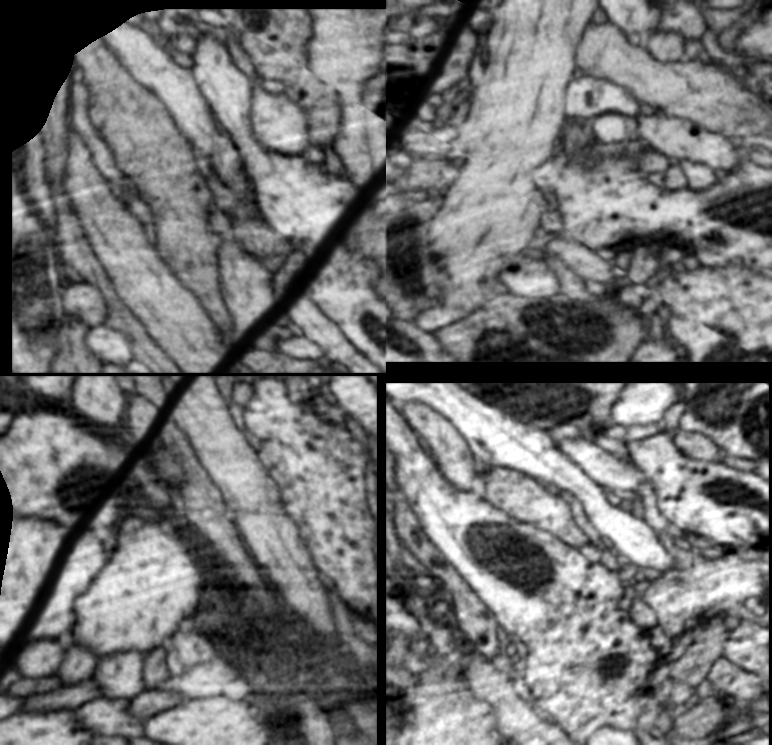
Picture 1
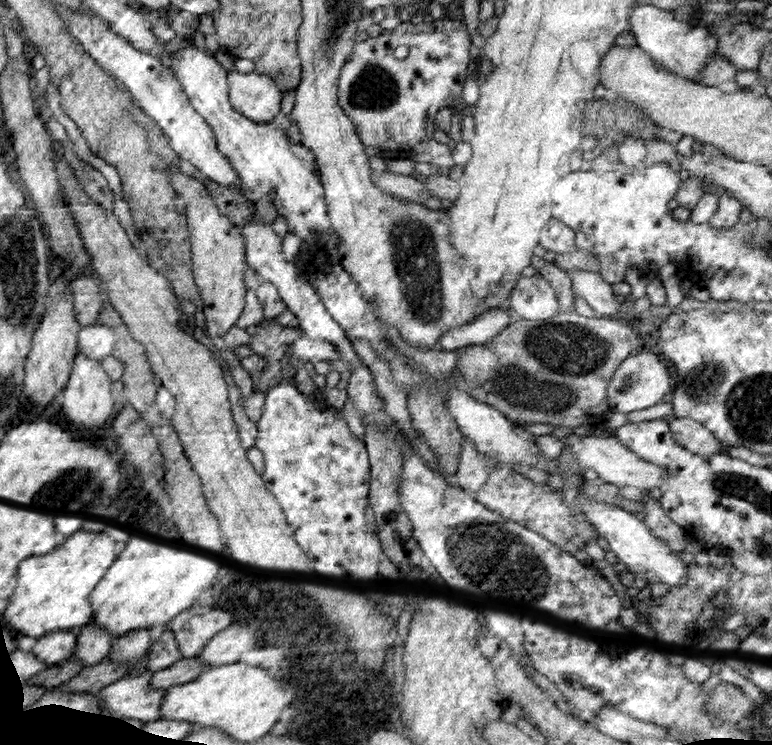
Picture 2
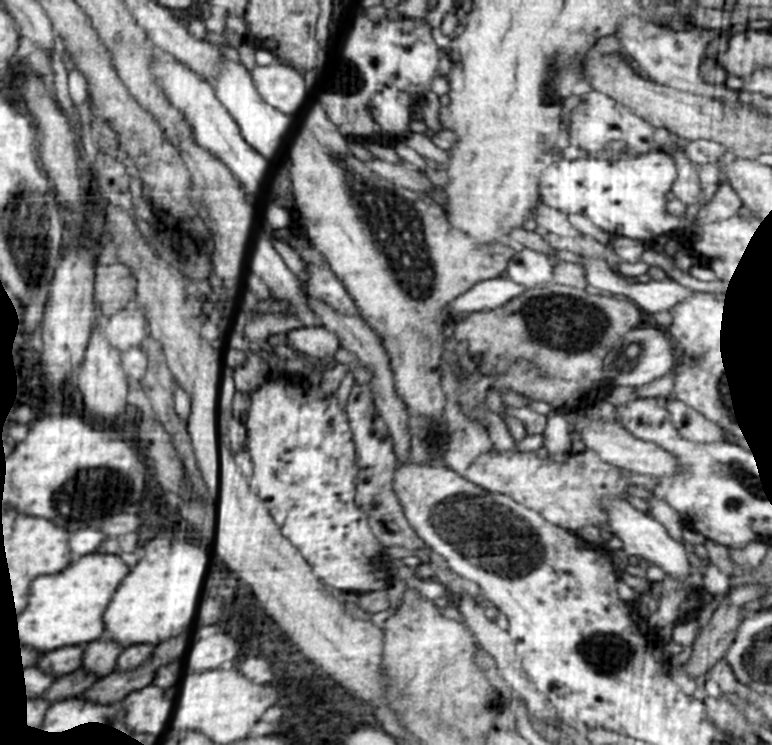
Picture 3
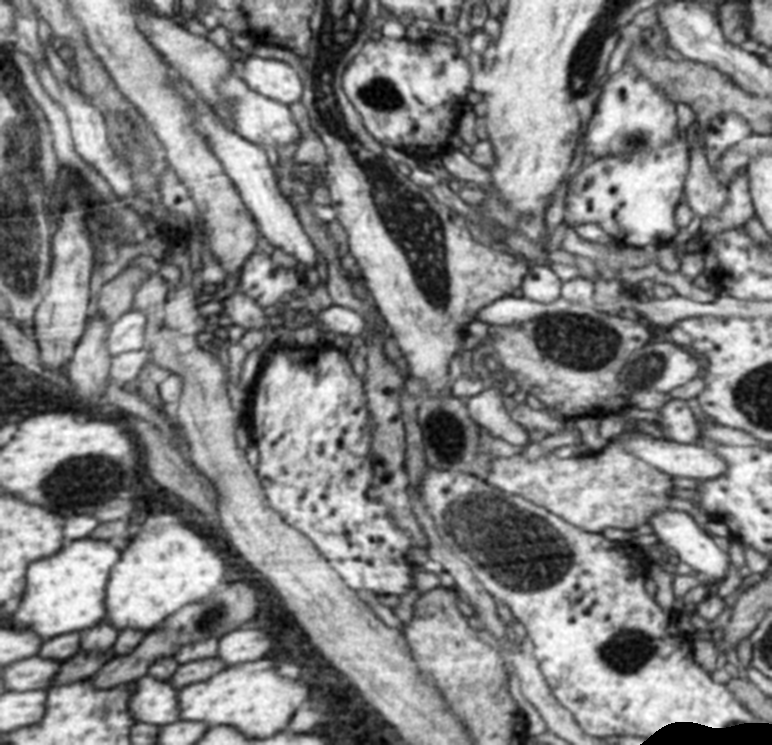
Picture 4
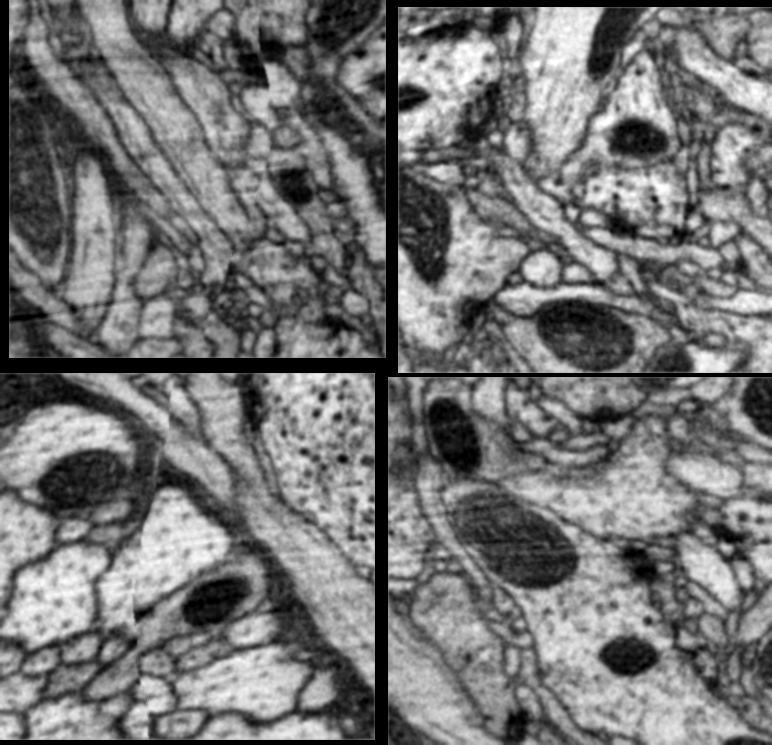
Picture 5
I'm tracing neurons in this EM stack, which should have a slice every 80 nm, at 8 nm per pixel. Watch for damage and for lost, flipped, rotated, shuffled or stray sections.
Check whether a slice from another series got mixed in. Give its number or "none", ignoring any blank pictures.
none

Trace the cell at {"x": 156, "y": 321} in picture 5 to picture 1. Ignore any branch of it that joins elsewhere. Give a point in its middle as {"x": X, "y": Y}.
{"x": 110, "y": 346}

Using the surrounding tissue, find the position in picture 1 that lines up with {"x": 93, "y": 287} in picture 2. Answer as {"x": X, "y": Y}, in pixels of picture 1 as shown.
{"x": 107, "y": 291}

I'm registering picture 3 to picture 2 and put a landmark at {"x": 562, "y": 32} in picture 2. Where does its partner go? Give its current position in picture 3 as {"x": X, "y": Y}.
{"x": 534, "y": 34}

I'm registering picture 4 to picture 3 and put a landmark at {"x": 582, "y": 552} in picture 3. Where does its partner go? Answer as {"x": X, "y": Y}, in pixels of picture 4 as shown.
{"x": 605, "y": 553}

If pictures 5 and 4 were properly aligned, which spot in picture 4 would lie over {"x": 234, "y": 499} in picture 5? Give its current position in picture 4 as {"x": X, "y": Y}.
{"x": 231, "y": 523}

